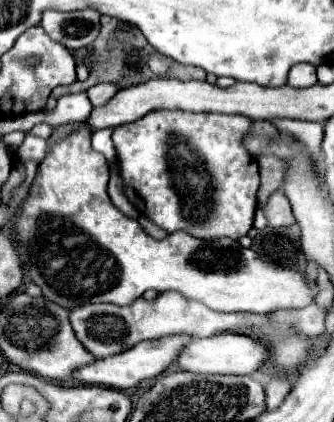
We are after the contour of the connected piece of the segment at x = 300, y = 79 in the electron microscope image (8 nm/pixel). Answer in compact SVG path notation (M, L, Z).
M295 64L289 70L289 78L287 78L287 86L295 86L295 88L307 88L317 84L317 76L315 76L315 66L311 64Z

